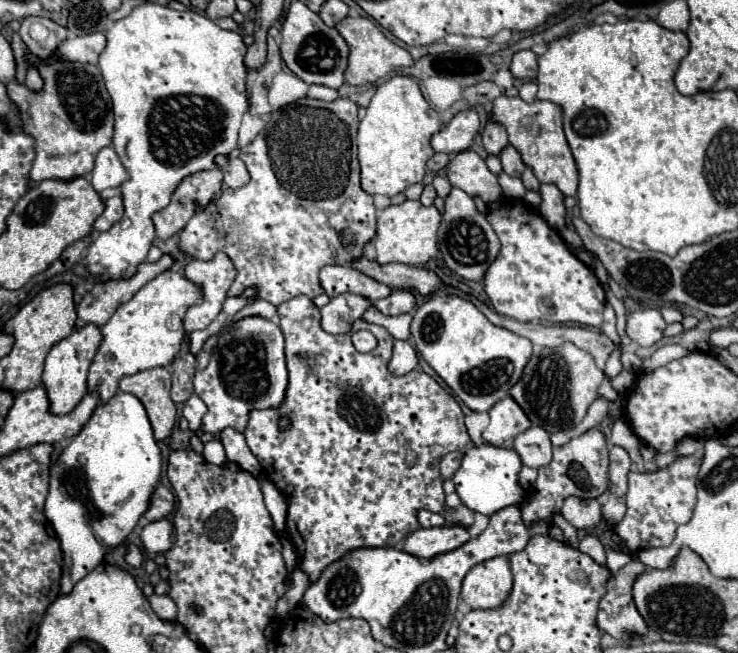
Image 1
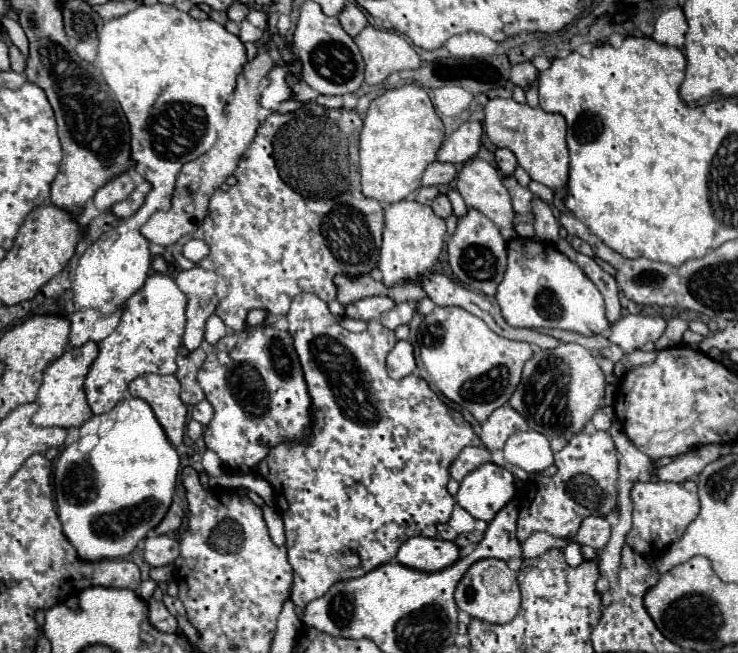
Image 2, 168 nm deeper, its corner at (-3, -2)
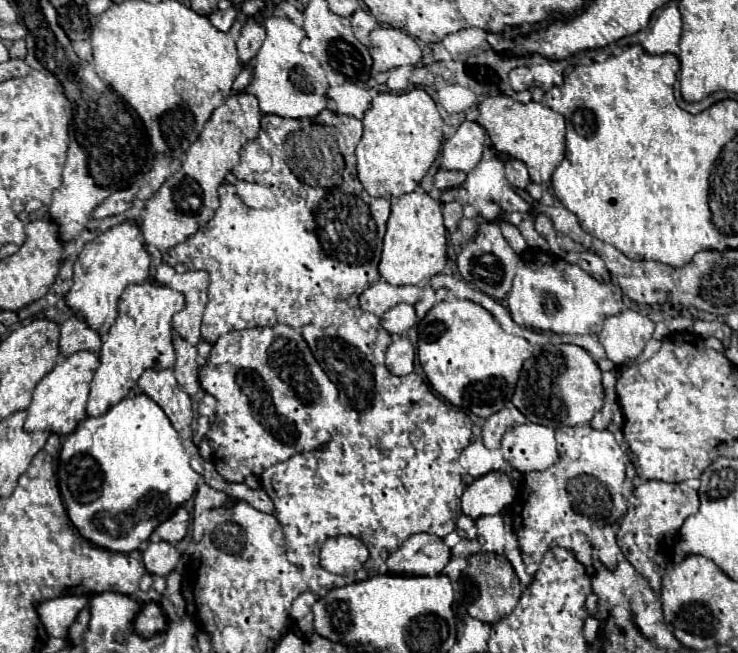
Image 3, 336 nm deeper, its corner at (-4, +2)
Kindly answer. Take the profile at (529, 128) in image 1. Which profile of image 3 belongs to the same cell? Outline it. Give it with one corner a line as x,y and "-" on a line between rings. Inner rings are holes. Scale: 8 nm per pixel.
489,96
479,106
477,124
487,132
495,150
507,154
509,158
521,160
529,168
531,182
545,184
549,182
553,170
565,158
565,142
563,142
563,118
549,110
545,104
537,102
515,102
509,96

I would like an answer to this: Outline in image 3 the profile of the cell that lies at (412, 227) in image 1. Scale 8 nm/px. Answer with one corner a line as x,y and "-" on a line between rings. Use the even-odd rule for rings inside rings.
419,192
399,196
391,206
391,216
387,220
387,232
383,238
383,252
379,262
381,280
391,286
425,286
433,276
437,276
447,262
447,228
443,226
443,216
439,204

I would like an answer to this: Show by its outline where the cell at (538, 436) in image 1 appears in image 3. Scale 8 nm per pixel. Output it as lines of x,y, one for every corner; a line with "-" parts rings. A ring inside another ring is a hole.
525,422
503,434
499,450
515,472
527,474
547,470
555,462
557,444
551,428

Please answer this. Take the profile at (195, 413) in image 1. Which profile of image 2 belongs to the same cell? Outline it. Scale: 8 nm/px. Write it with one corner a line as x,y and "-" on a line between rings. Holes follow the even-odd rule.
202,400
200,404
196,404
192,408
192,418
198,420
202,426
206,426
212,420
212,416
214,416
214,410
212,410
212,406
210,406
208,400

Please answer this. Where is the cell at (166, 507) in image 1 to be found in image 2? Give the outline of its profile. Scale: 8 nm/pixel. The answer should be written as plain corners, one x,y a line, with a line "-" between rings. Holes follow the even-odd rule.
172,502
170,510
166,512
164,520
154,528
154,532
156,532
156,534
168,534
168,532
172,532
172,530
178,530
180,524
182,524
182,518
184,518
182,506
180,506
178,502

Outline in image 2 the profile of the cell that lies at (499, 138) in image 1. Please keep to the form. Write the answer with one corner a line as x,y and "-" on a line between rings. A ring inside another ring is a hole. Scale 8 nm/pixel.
496,148
494,158
496,158
496,164
498,164
502,174
512,174
514,172
516,158
514,158
514,154
508,148

